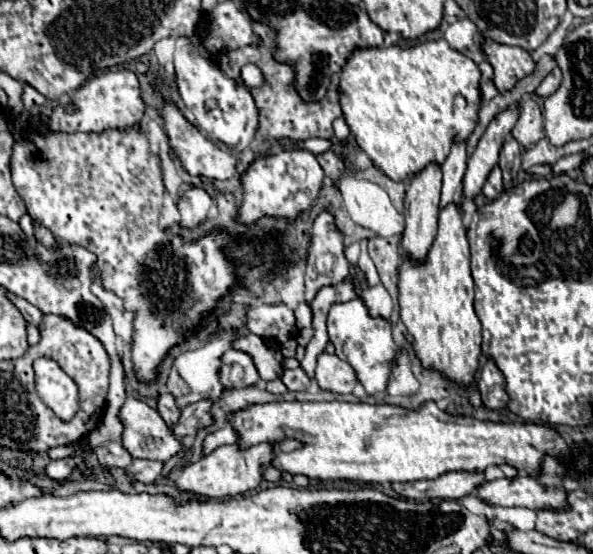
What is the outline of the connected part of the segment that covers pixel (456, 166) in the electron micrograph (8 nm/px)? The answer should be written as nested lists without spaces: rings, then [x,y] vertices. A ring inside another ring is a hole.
[[[455,142],[451,146],[449,156],[441,164],[443,170],[443,190],[441,190],[441,208],[447,206],[447,202],[453,202],[457,198],[457,190],[461,186],[463,174],[467,168],[467,142]]]

